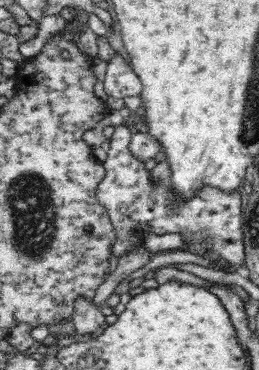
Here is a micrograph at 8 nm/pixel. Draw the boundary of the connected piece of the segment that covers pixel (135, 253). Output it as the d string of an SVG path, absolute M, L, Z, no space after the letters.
M183 242L180 247L159 250L156 252L151 252L148 249L145 249L143 246L129 248L125 254L121 254L121 256L118 257L118 260L114 261L112 271L110 272L109 276L107 276L107 279L105 279L105 282L97 287L92 301L97 306L104 306L105 300L107 300L107 298L113 294L113 290L117 288L117 285L121 282L121 279L131 274L131 272L135 272L135 270L143 268L145 264L151 262L151 257L156 254L179 250L199 255L203 253L204 256L205 253L210 251L208 248L203 248L203 252L194 252L194 250L190 248L191 245L192 244L190 244L190 242Z

